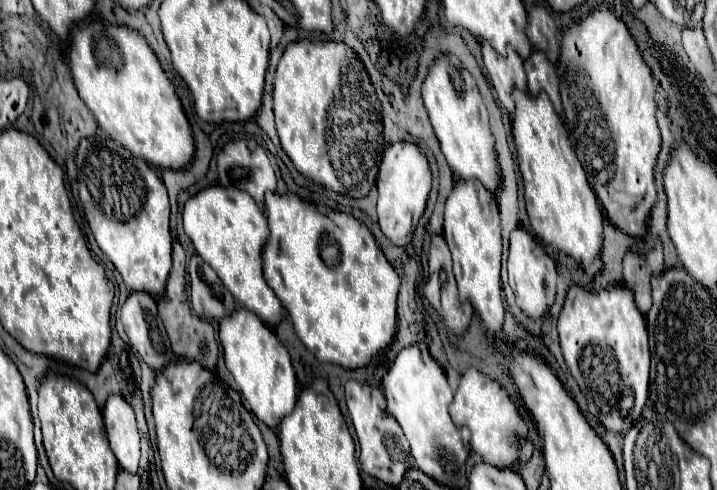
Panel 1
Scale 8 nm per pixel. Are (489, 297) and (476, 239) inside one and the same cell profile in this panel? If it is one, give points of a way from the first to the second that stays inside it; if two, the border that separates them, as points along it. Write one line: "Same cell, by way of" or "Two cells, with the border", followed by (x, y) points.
Same cell, by way of (493, 295), (480, 264)

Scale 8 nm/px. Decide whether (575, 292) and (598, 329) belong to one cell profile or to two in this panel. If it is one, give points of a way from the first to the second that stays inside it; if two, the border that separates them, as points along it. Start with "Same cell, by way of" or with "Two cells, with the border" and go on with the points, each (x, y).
Same cell, by way of (583, 310)

